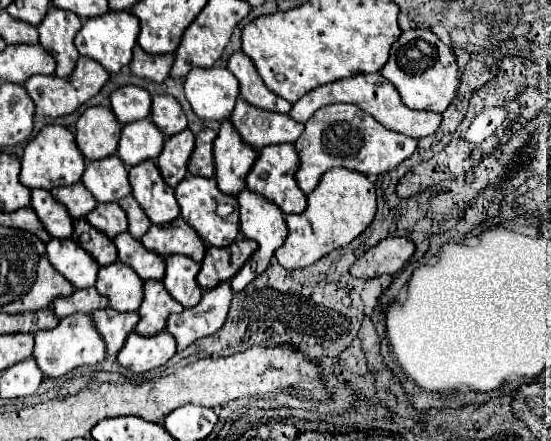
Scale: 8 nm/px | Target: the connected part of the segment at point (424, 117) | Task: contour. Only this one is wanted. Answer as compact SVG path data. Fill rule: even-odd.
M379 72L377 74L357 74L339 82L331 82L331 84L323 84L319 88L315 88L313 92L307 92L301 100L297 100L289 112L289 116L301 124L305 124L319 108L327 106L327 104L335 104L335 102L349 102L349 104L357 104L361 110L365 110L367 114L375 116L375 120L379 120L385 128L393 130L393 132L403 132L411 138L425 138L429 134L433 134L439 124L441 124L441 114L437 112L425 112L425 110L411 110L401 102L401 96L397 92L397 88L385 80Z

